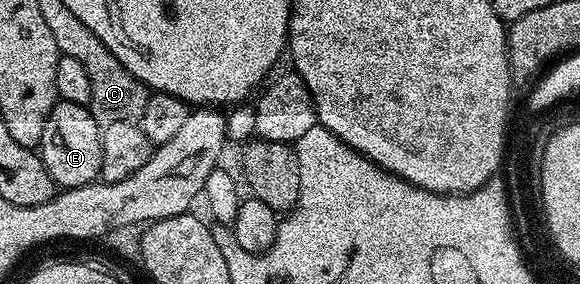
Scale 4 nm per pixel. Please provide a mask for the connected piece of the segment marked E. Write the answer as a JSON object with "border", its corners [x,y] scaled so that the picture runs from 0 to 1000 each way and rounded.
{"border":[[[100,352],[88,405],[81,405],[81,447],[74,447],[74,489],[67,514],[67,549],[88,630],[107,669],[155,651],[174,616],[178,574],[176,444],[169,440],[148,373]]]}

